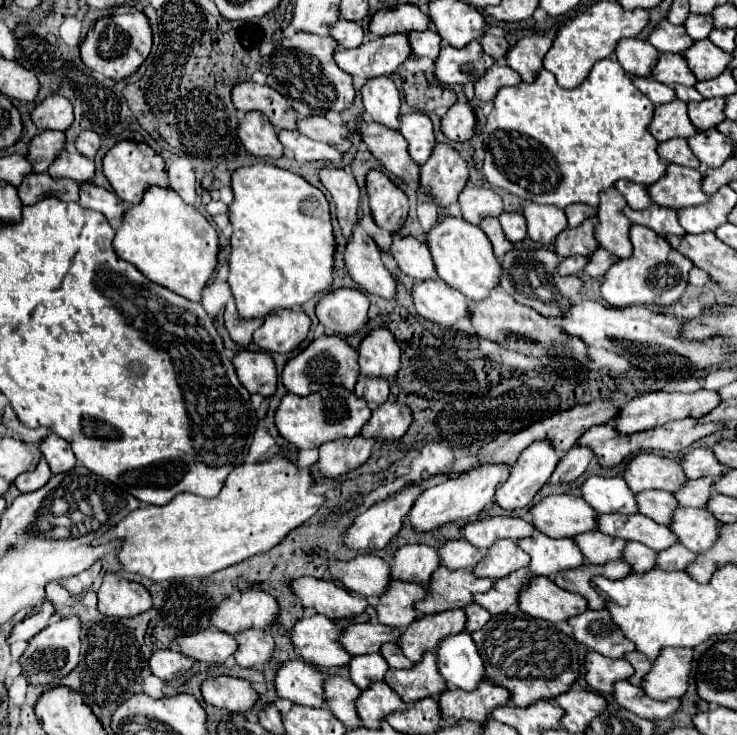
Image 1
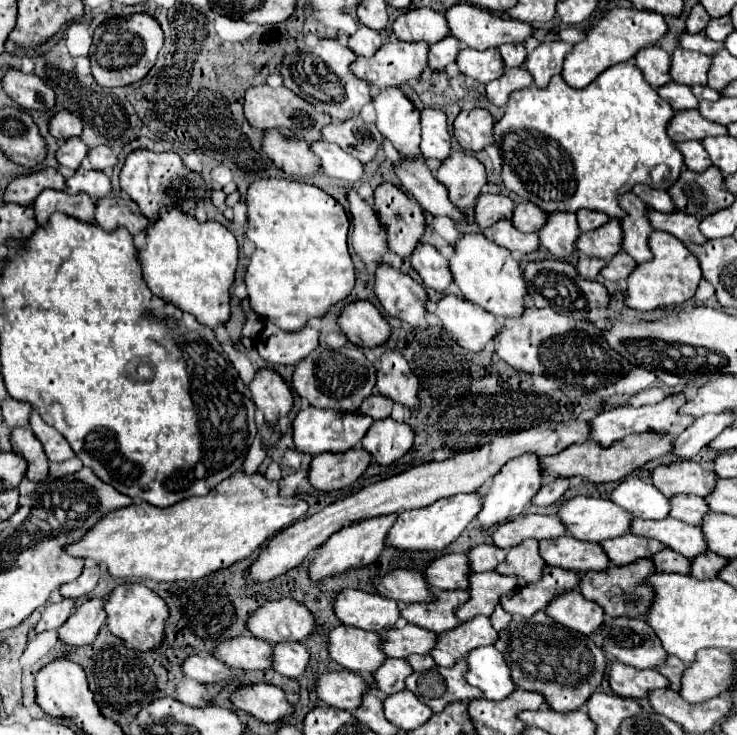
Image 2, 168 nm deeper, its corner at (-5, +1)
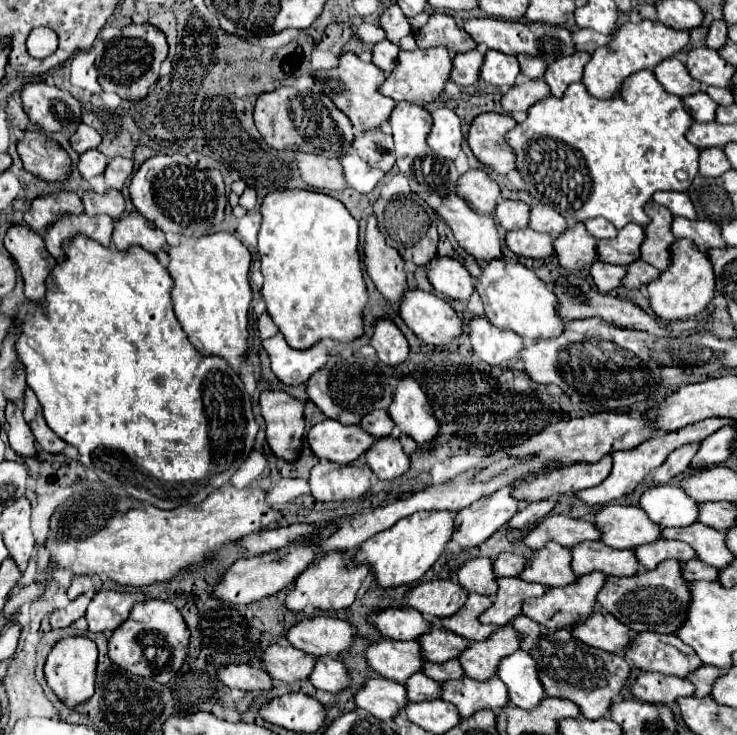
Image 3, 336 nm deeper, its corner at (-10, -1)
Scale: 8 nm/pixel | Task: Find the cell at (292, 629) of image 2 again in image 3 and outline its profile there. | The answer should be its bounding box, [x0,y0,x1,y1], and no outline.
[287,616,357,656]

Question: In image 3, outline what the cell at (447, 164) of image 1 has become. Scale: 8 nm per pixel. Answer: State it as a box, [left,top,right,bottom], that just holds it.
[457,170,499,214]

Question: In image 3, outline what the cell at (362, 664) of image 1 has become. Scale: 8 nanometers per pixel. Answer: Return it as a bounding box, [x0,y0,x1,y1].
[405,672,441,702]

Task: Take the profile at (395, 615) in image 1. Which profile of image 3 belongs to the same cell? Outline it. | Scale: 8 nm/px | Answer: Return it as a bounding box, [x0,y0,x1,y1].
[433,594,499,640]

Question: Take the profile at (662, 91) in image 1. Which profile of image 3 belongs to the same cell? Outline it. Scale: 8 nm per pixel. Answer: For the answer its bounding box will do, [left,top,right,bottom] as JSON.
[683,92,717,122]

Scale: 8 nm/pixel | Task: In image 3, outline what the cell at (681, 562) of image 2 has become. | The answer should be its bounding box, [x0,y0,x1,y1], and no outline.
[683,558,719,582]

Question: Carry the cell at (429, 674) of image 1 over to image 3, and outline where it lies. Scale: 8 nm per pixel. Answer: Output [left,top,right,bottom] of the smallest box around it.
[441,676,509,718]

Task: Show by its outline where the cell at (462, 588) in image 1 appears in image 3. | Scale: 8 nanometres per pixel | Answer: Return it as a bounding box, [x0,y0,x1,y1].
[479,578,547,626]

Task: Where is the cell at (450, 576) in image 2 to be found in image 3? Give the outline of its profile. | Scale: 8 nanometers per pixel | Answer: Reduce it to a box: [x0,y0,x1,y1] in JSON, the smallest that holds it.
[457,558,497,596]

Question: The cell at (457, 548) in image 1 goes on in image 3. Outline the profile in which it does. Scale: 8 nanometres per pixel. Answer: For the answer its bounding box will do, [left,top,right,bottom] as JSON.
[493,552,525,576]

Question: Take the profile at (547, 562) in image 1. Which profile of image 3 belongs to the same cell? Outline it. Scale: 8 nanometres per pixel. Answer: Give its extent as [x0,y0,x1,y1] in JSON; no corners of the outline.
[573,542,639,576]

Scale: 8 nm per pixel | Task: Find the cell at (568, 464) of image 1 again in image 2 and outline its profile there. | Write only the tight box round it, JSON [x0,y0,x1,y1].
[534,478,572,506]

